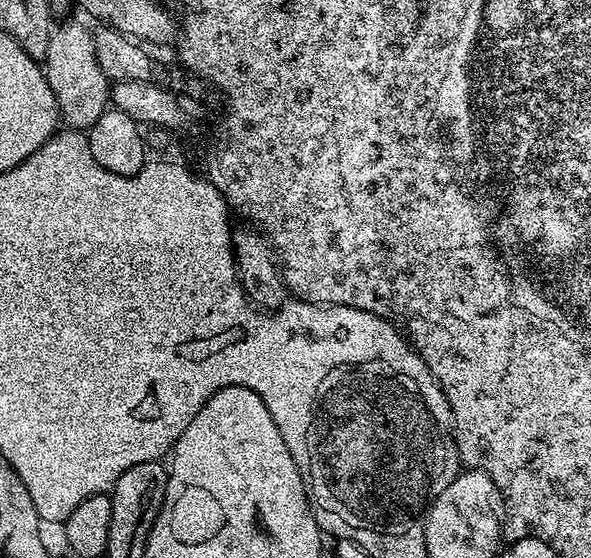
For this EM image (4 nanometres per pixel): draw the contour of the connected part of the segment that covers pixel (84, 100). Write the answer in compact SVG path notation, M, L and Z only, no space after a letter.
M80 23L57 26L50 37L42 66L46 81L56 98L61 120L69 128L87 132L110 107L110 80L104 76L102 69L98 69L92 31Z

